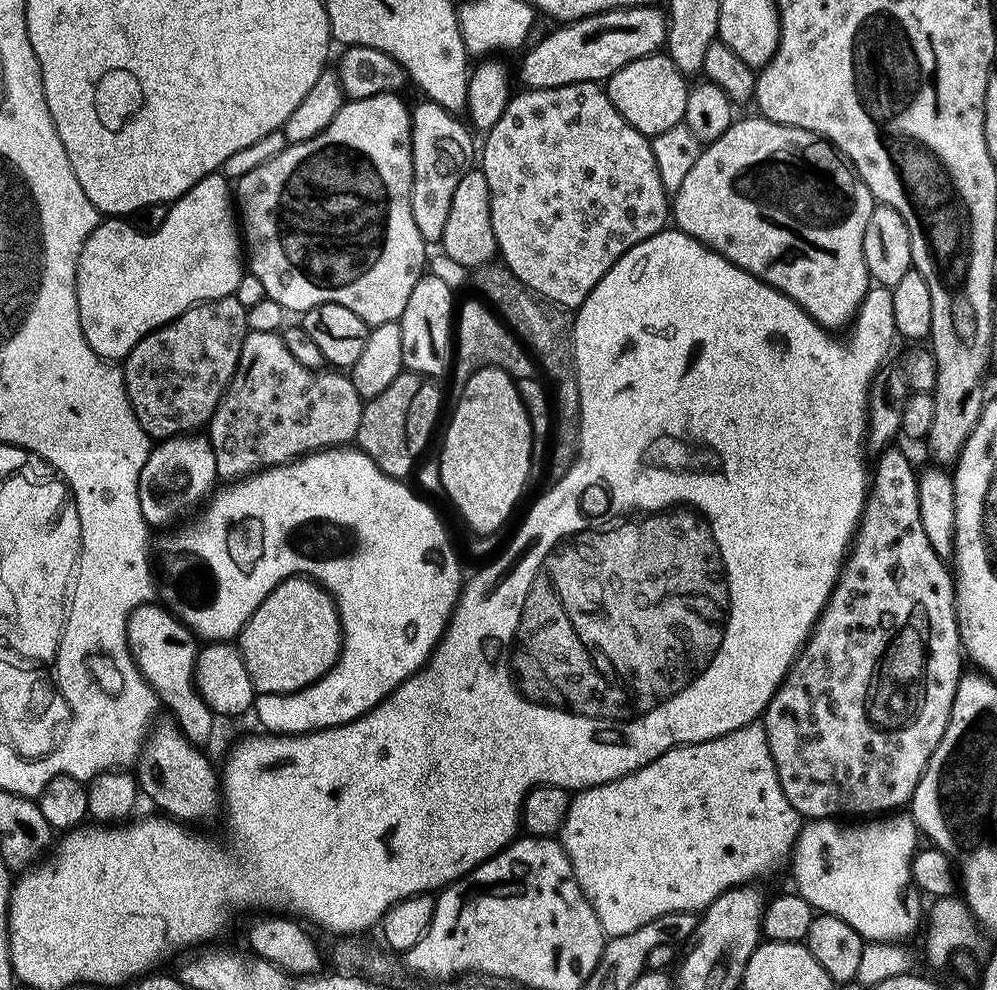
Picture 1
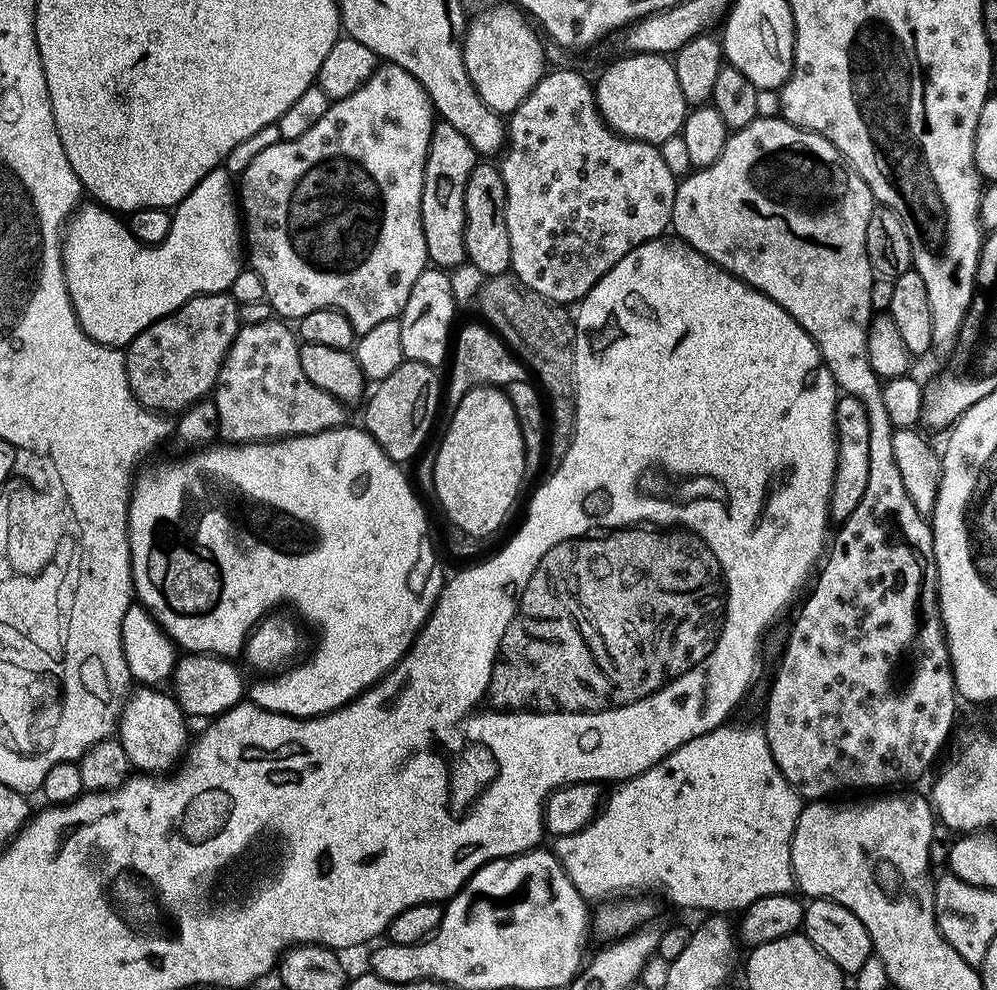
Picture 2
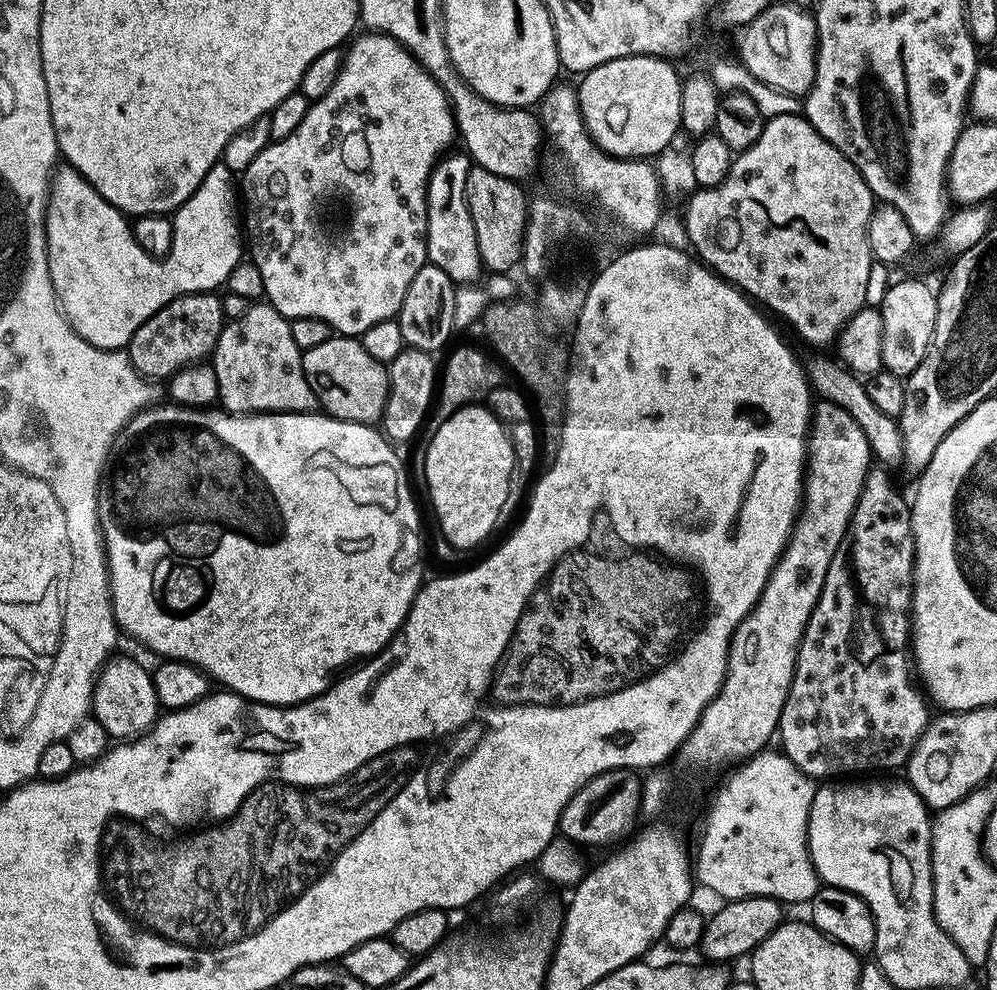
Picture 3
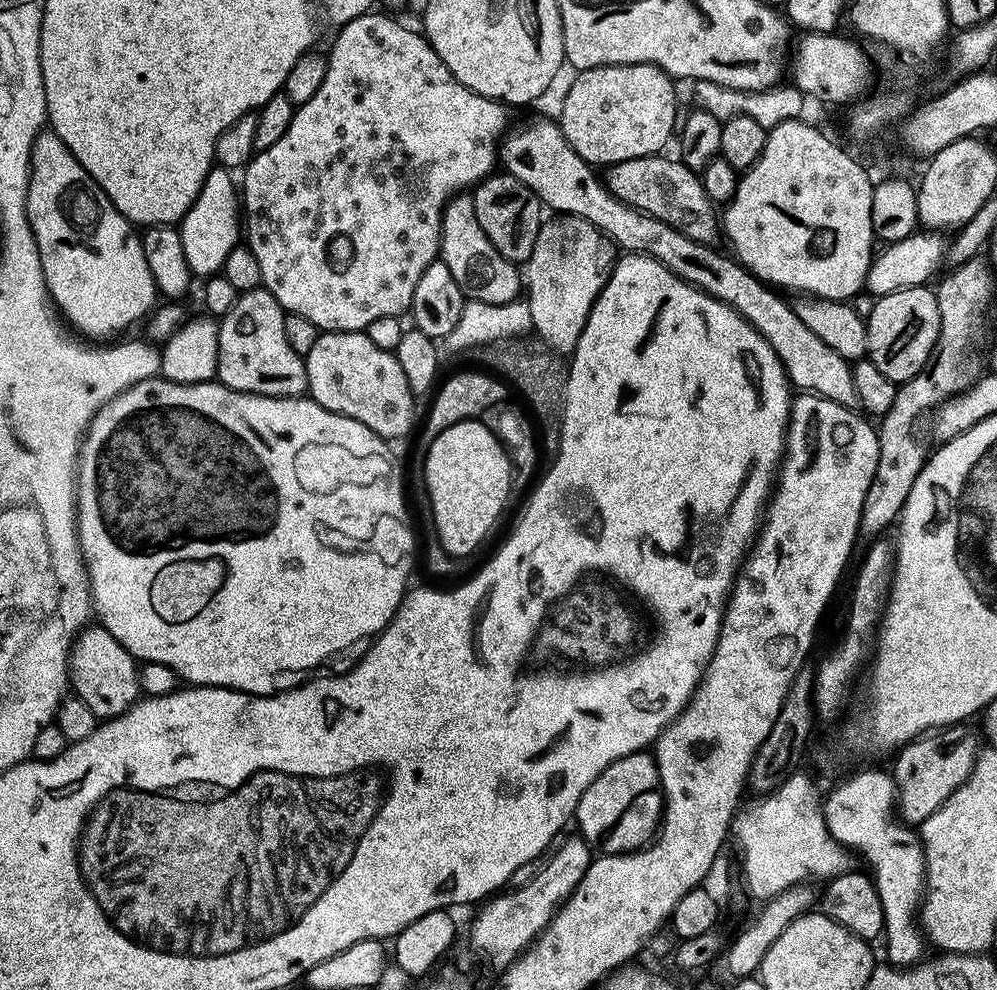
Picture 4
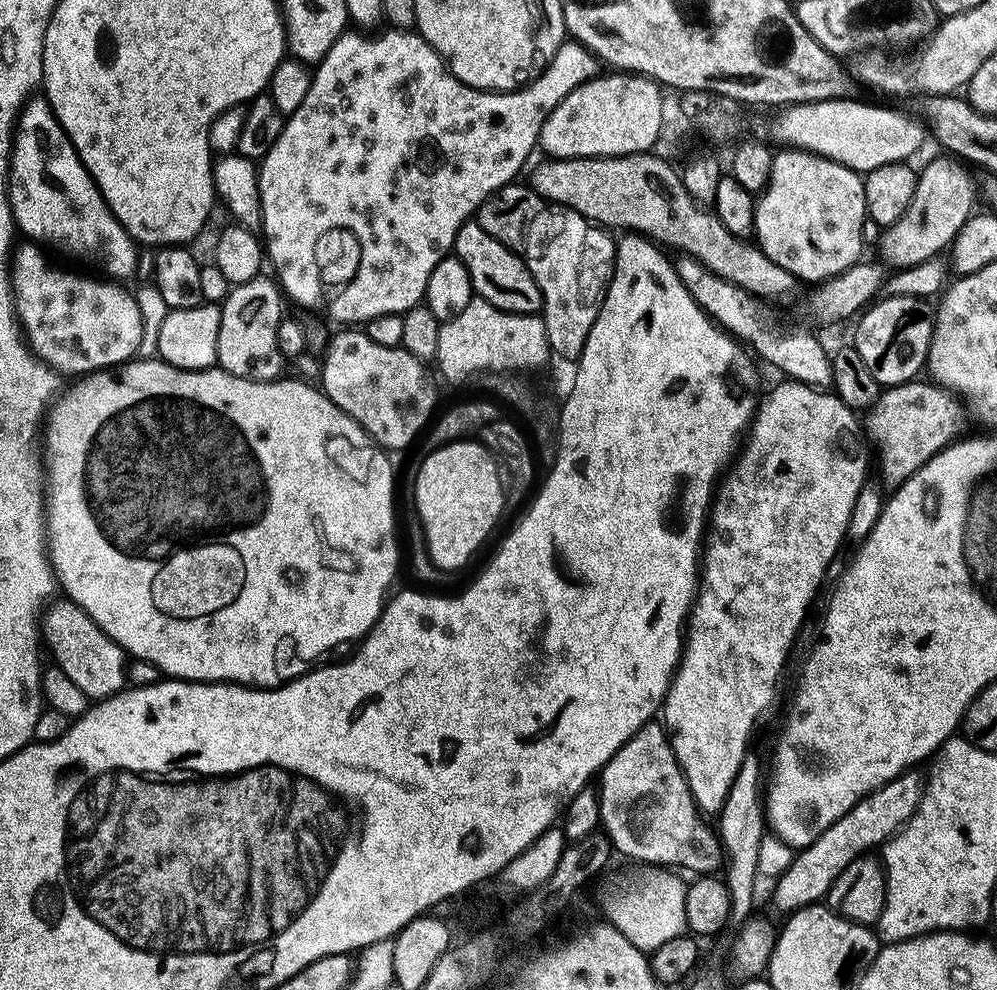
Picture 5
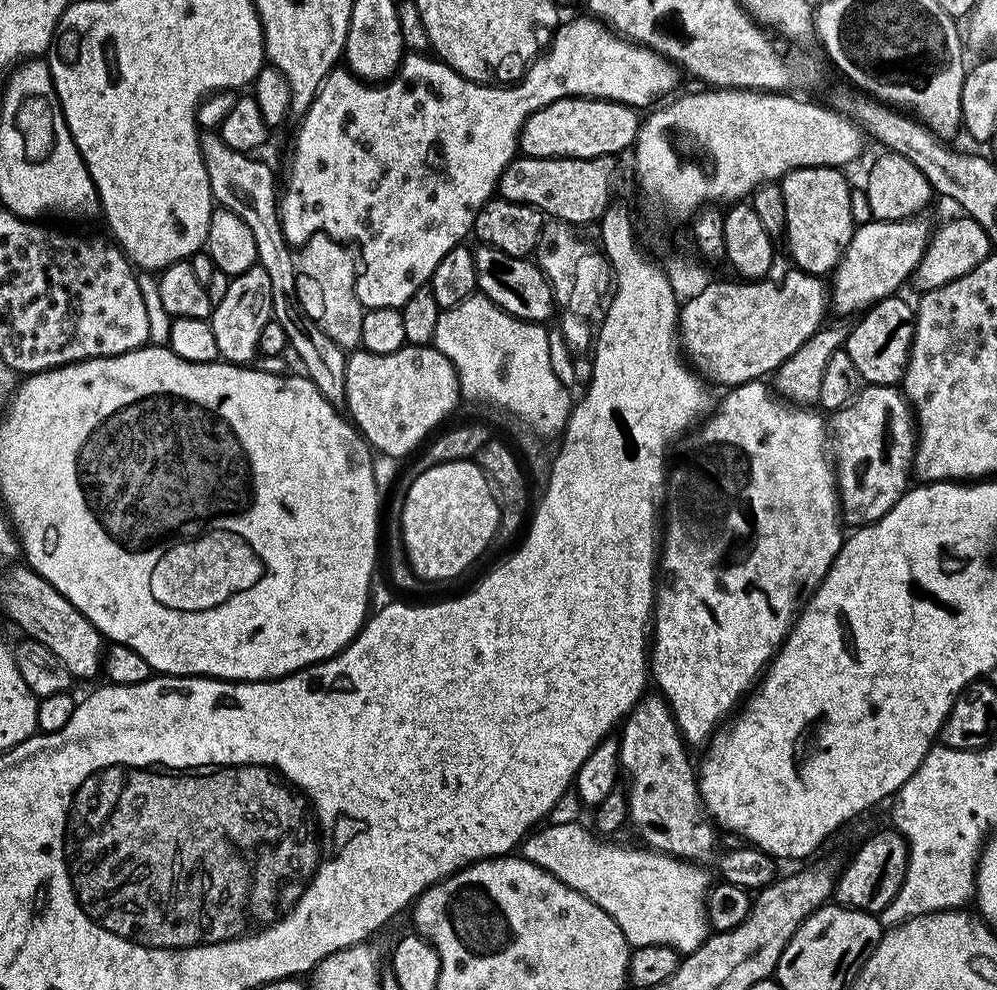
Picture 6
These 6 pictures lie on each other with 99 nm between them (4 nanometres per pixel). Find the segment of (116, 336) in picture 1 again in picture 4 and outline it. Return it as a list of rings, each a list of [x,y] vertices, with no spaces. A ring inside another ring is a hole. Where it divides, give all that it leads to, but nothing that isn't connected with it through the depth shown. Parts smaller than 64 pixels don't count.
[[[41,130],[32,147],[26,214],[38,246],[38,258],[42,262],[49,297],[59,313],[61,310],[78,331],[88,336],[112,336],[130,327],[135,320],[143,321],[153,311],[158,293],[150,266],[146,266],[144,245],[137,229],[112,205],[94,178],[90,178],[82,162],[70,154],[66,142],[62,142],[62,138],[51,130]],[[213,167],[191,210],[178,224],[182,246],[186,250],[186,262],[200,278],[219,273],[226,262],[226,254],[230,254],[230,250],[242,240],[242,200],[238,195],[237,181],[235,184],[232,176],[227,168]]]

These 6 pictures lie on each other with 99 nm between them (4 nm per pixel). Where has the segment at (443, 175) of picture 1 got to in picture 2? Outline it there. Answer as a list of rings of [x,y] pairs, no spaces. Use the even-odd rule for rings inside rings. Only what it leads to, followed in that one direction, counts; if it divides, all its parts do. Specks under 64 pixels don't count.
[[[440,122],[433,127],[422,182],[420,231],[426,242],[429,261],[441,270],[451,270],[465,263],[464,191],[470,170],[477,162],[477,152],[466,138],[462,138],[462,134],[458,134],[458,130],[454,130],[454,126]]]

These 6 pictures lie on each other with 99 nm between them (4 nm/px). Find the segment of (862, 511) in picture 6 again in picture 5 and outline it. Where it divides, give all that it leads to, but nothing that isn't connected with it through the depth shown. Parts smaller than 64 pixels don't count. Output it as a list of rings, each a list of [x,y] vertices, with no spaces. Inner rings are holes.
[[[923,379],[909,380],[907,384],[885,387],[867,413],[866,436],[876,443],[880,455],[880,476],[891,486],[909,480],[927,460],[957,439],[960,428],[960,404],[953,393],[935,383],[923,384]]]

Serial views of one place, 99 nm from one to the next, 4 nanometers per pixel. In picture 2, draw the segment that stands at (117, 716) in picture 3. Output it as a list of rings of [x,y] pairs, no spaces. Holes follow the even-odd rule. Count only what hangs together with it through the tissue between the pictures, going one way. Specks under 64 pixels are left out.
[[[156,686],[137,687],[125,700],[124,708],[120,711],[118,739],[122,750],[126,750],[129,765],[140,774],[167,773],[183,757],[190,740],[189,721],[175,696],[160,691],[164,690]]]

